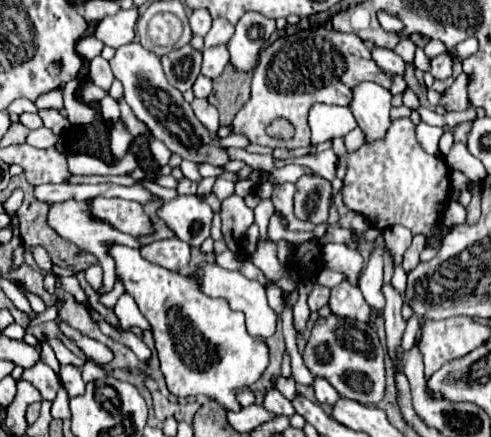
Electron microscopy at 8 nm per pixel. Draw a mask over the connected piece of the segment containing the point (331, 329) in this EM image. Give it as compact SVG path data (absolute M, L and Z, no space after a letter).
M333 314L327 320L319 318L305 346L303 360L313 376L325 378L343 398L375 406L385 396L385 350L369 324L339 320L339 316Z

